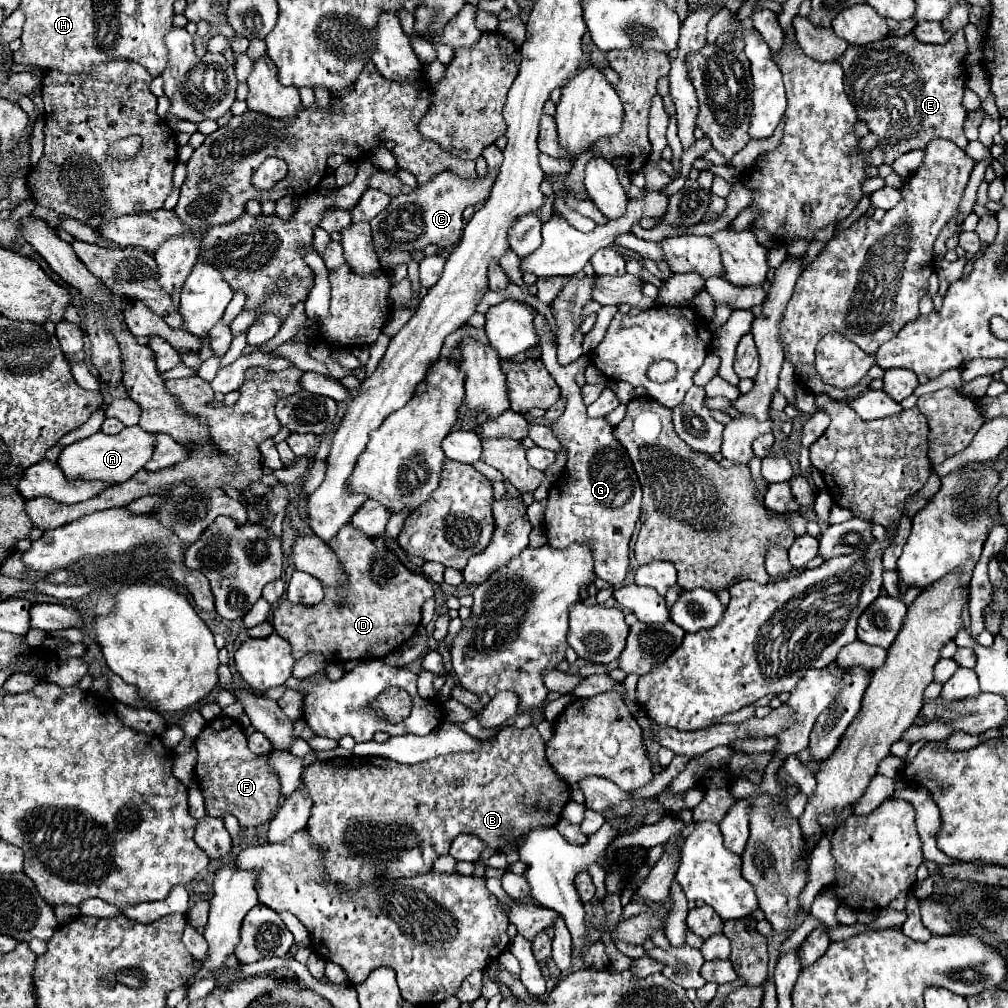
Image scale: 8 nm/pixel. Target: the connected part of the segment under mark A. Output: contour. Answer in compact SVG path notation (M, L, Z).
M138 425L126 427L116 435L104 435L102 431L98 431L86 439L80 439L64 447L64 451L58 457L58 465L64 471L64 475L74 477L74 479L80 477L88 481L122 483L122 481L128 481L140 469L144 469L144 465L152 459L154 445L156 445L156 435L144 431Z

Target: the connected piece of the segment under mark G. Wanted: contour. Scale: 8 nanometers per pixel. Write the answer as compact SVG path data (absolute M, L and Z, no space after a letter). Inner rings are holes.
M536 313L534 323L542 350L540 359L559 385L561 397L568 399L566 411L558 417L552 429L568 451L568 463L548 495L544 513L548 543L556 549L564 549L572 541L592 541L596 577L612 585L620 585L628 571L628 543L640 517L642 489L626 449L614 437L614 427L606 419L590 419L586 413L581 388L575 382L577 374L586 366L586 356L567 366L560 365L556 345L546 339L544 316Z

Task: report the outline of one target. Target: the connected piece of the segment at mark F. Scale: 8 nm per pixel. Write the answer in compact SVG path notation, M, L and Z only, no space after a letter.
M220 715L206 723L194 745L198 751L196 783L204 793L208 815L224 817L230 813L244 827L266 823L274 815L280 803L280 781L266 765L268 755L254 755L248 751L246 735L236 719Z

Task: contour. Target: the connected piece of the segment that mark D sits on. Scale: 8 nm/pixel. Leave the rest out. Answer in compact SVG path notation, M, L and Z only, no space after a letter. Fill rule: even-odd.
M354 525L342 527L334 543L328 543L348 573L348 583L340 589L324 587L324 601L312 607L292 605L282 599L274 609L274 629L292 645L294 659L308 651L322 653L330 663L382 659L404 645L420 625L420 607L434 595L424 575L408 571L386 547L382 537L368 537Z

